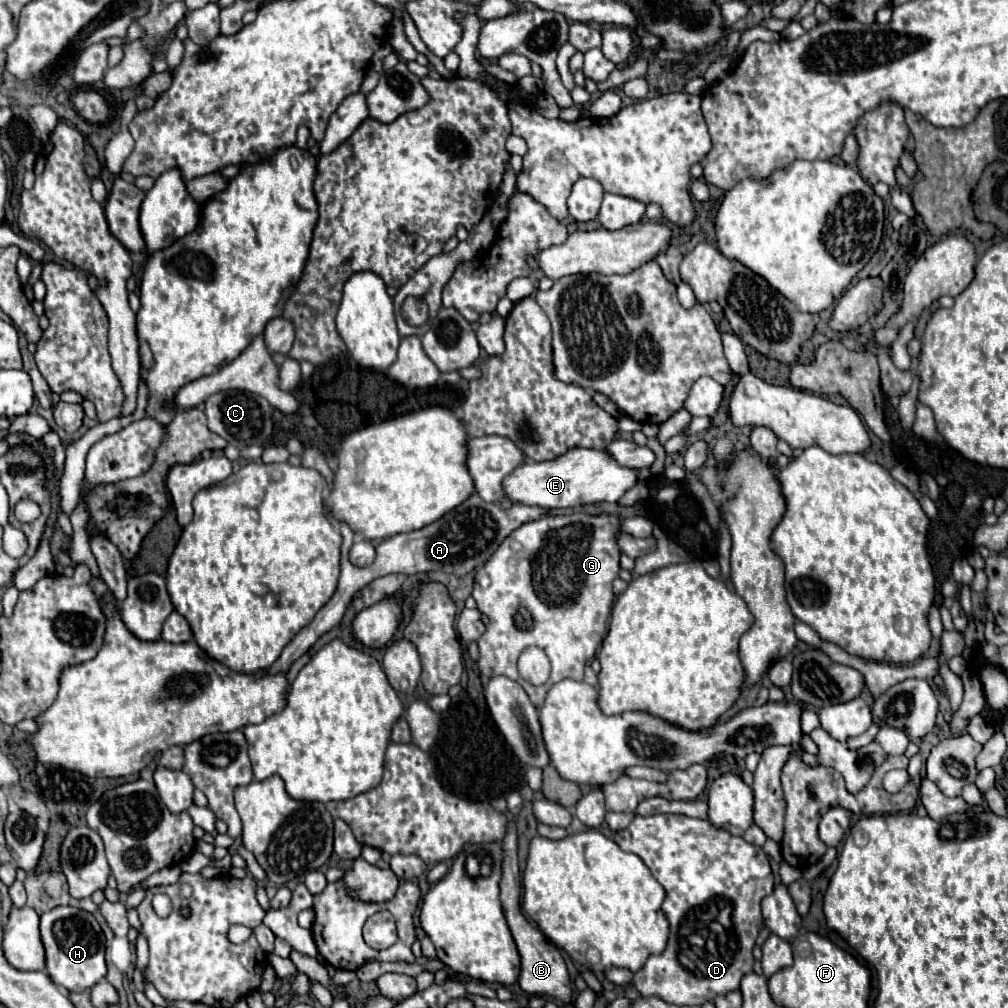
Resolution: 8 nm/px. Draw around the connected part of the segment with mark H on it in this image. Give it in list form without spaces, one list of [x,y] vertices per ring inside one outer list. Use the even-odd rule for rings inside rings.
[[[55,907],[41,915],[41,939],[47,951],[49,977],[67,991],[89,991],[107,975],[105,935],[97,919],[77,907]]]

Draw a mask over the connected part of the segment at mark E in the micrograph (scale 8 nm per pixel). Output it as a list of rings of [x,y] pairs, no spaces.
[[[575,447],[557,459],[535,463],[525,461],[505,481],[505,493],[513,503],[541,505],[547,509],[567,509],[591,503],[615,503],[625,491],[637,483],[637,471],[621,467],[605,449]]]

